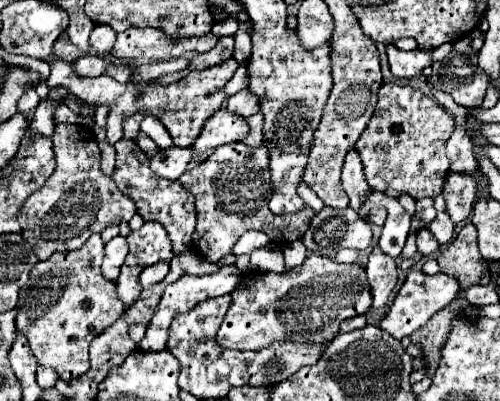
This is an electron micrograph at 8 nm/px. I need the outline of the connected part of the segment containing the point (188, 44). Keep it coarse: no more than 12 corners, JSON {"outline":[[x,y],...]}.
{"outline":[[158,28],[118,34],[112,56],[170,60],[208,52],[218,36],[174,42]]}

